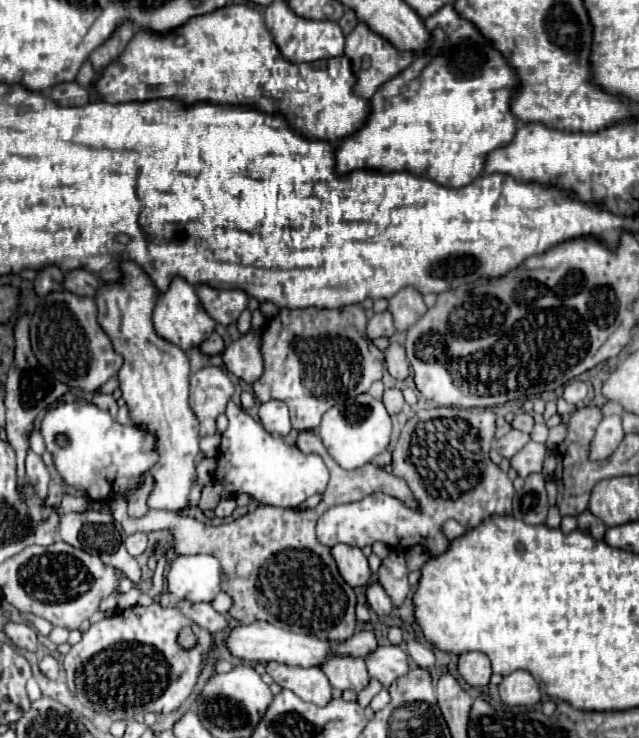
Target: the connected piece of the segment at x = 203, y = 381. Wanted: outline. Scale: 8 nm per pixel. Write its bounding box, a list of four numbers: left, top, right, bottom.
[190,367,234,435]

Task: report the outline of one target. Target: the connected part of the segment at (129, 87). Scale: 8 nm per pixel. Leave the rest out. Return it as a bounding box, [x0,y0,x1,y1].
[96,5,370,143]

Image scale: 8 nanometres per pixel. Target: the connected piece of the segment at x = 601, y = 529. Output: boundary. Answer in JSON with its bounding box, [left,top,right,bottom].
[578,511,606,541]

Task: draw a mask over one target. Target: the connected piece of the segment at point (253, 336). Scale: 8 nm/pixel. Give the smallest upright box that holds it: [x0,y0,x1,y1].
[222,311,266,383]

